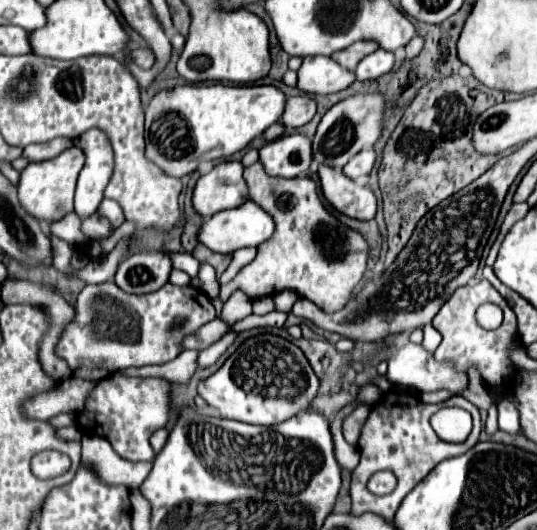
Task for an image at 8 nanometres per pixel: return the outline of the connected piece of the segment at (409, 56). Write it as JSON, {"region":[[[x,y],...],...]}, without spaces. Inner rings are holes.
{"region":[[[414,36],[406,46],[406,60],[414,60],[420,54],[422,48],[424,48],[424,38],[422,36]]]}

